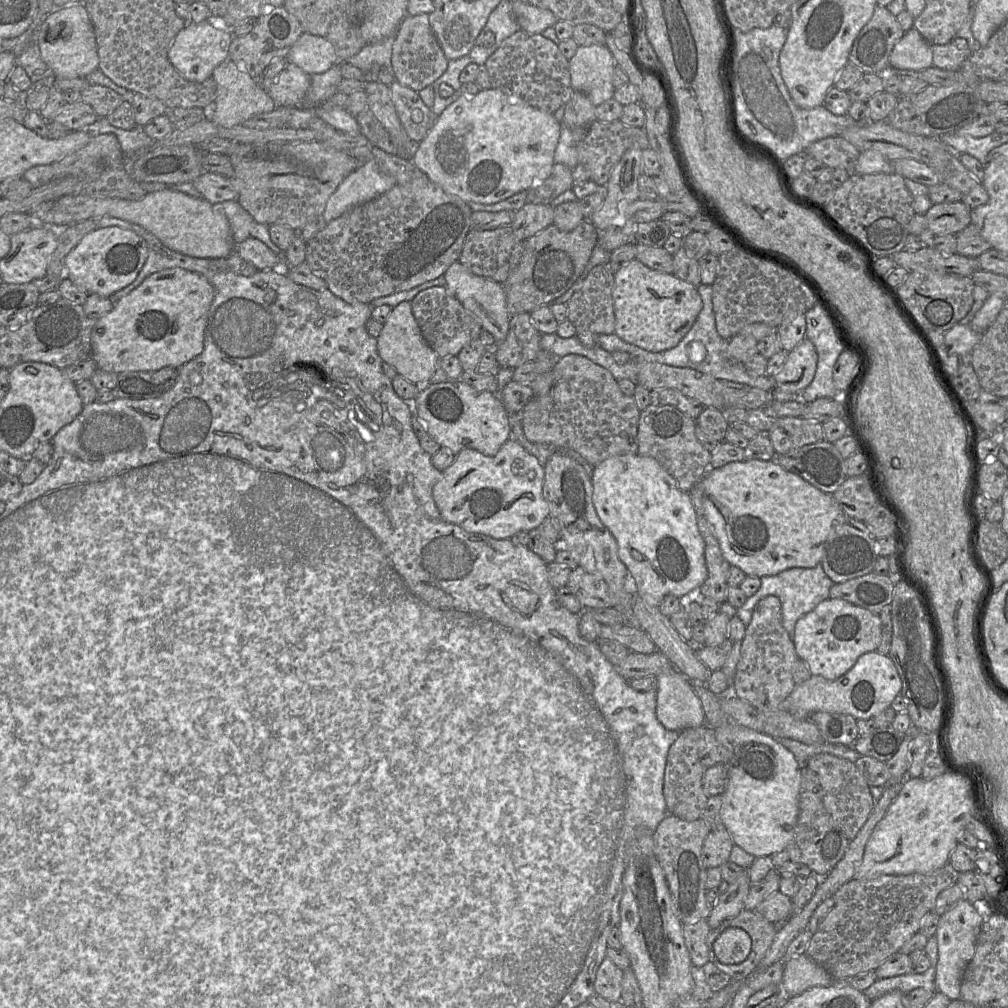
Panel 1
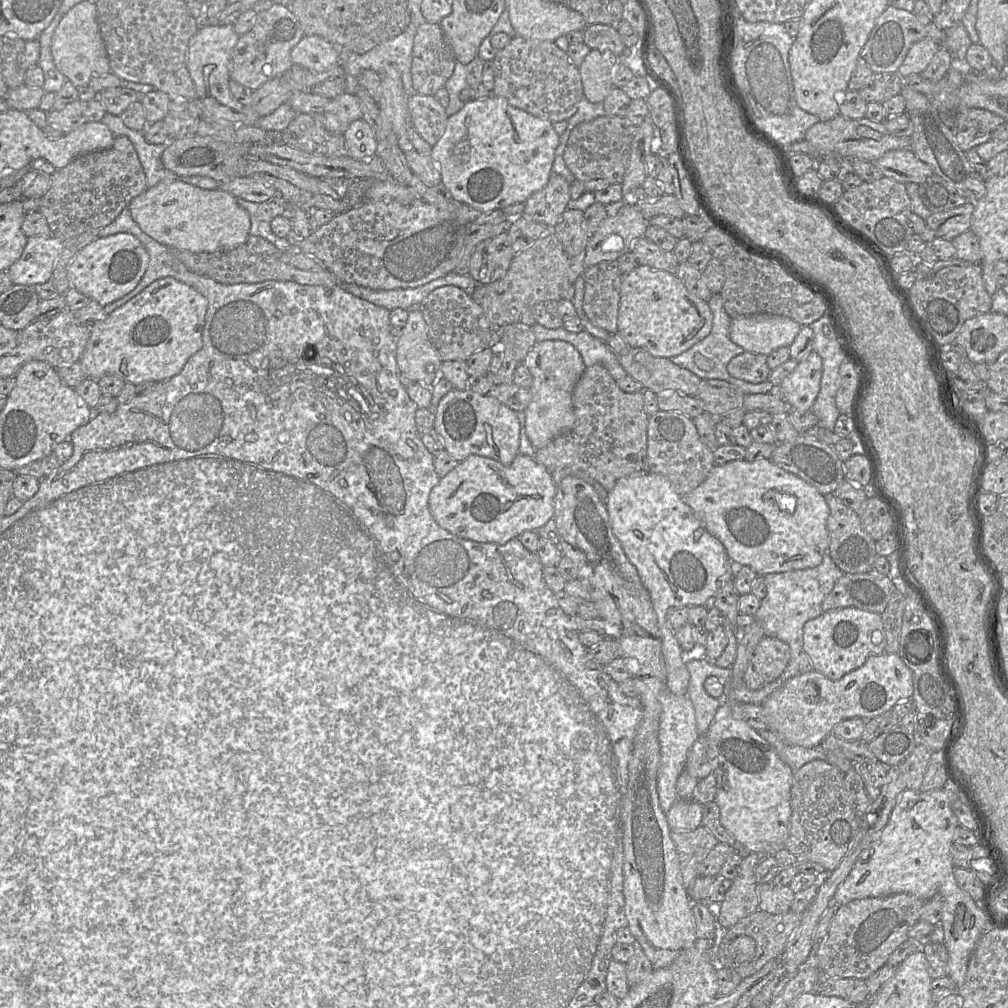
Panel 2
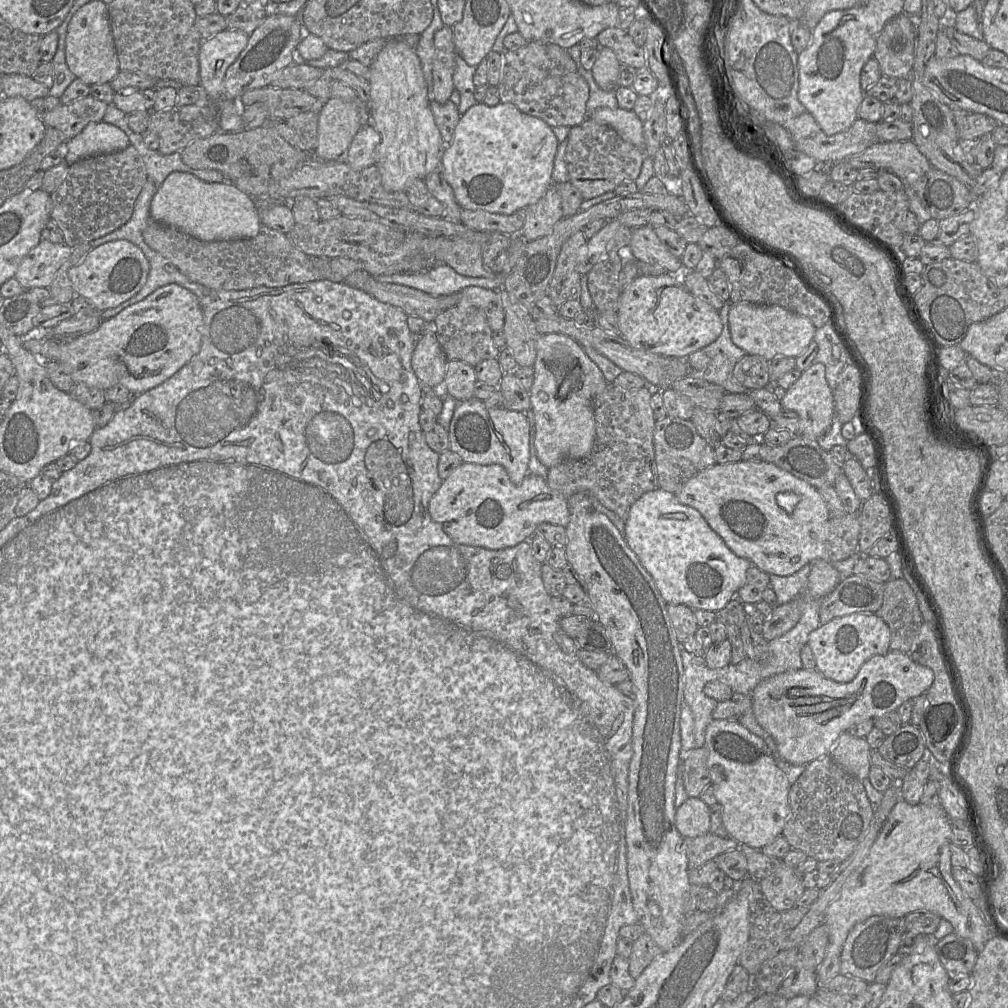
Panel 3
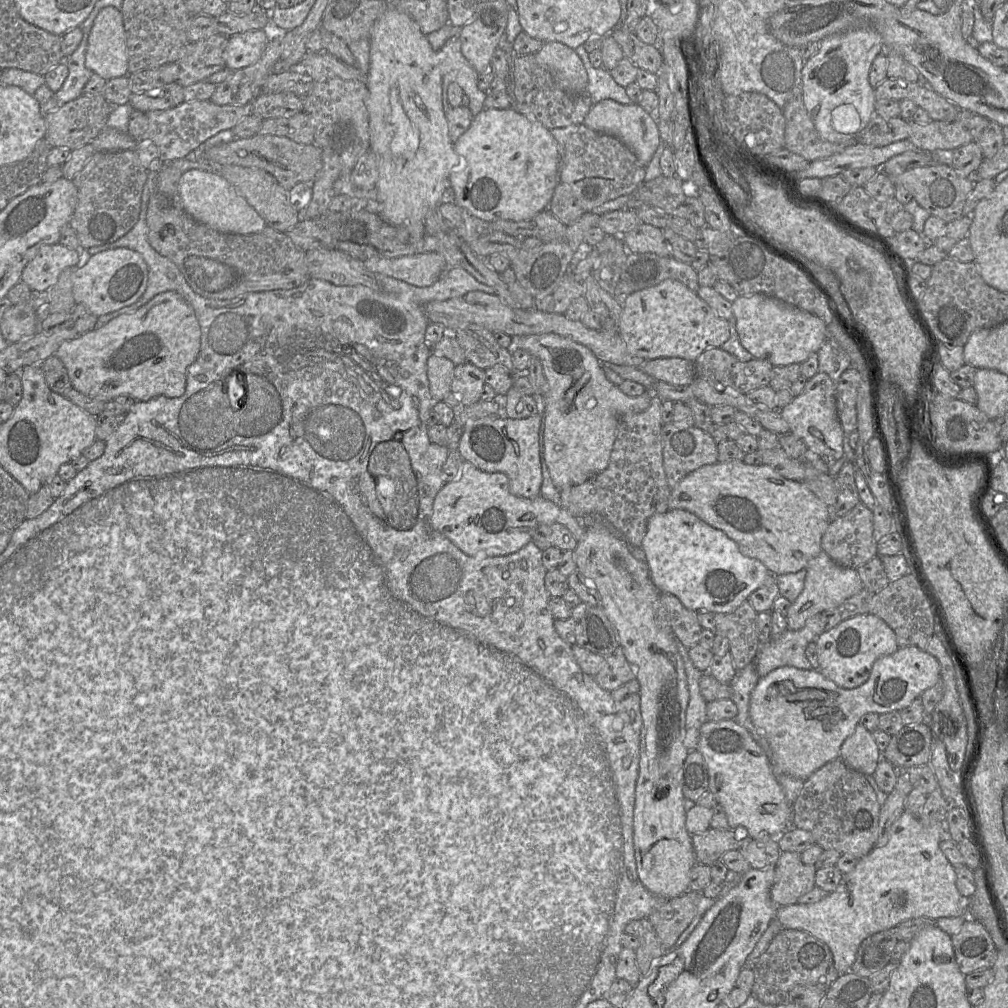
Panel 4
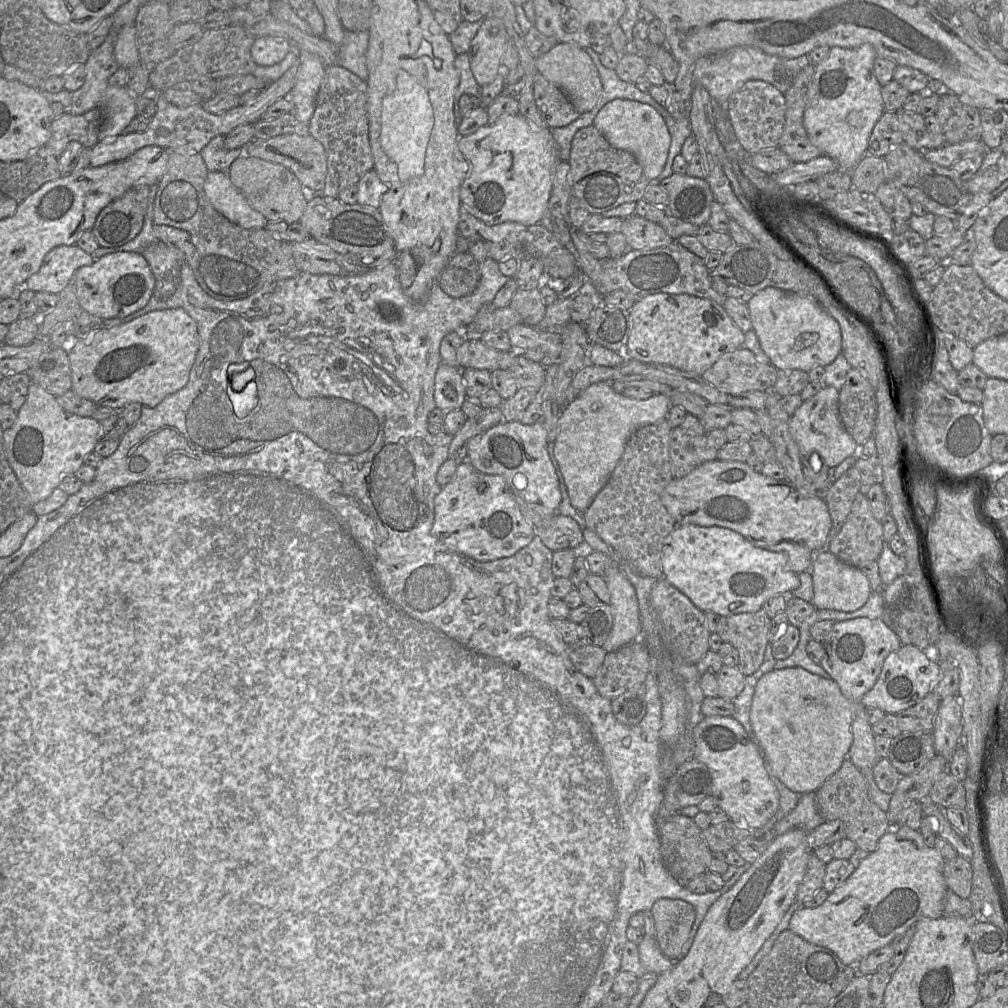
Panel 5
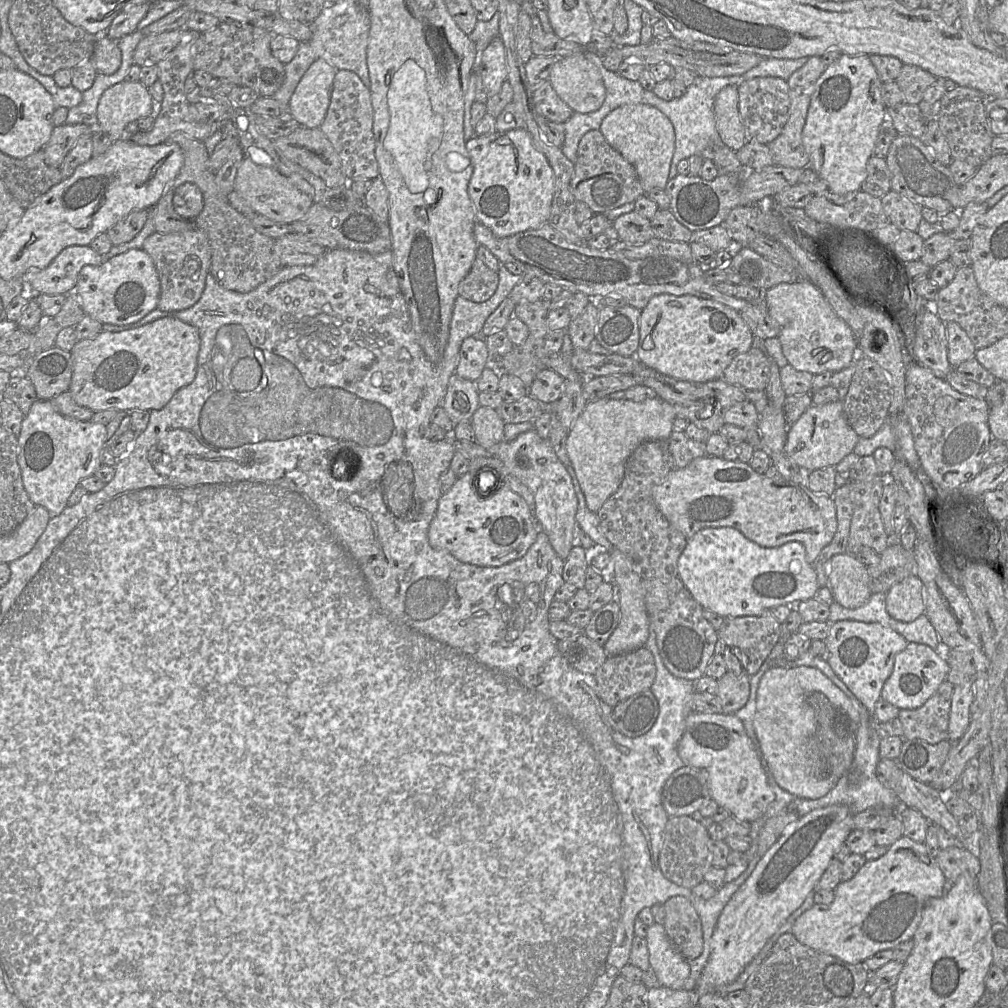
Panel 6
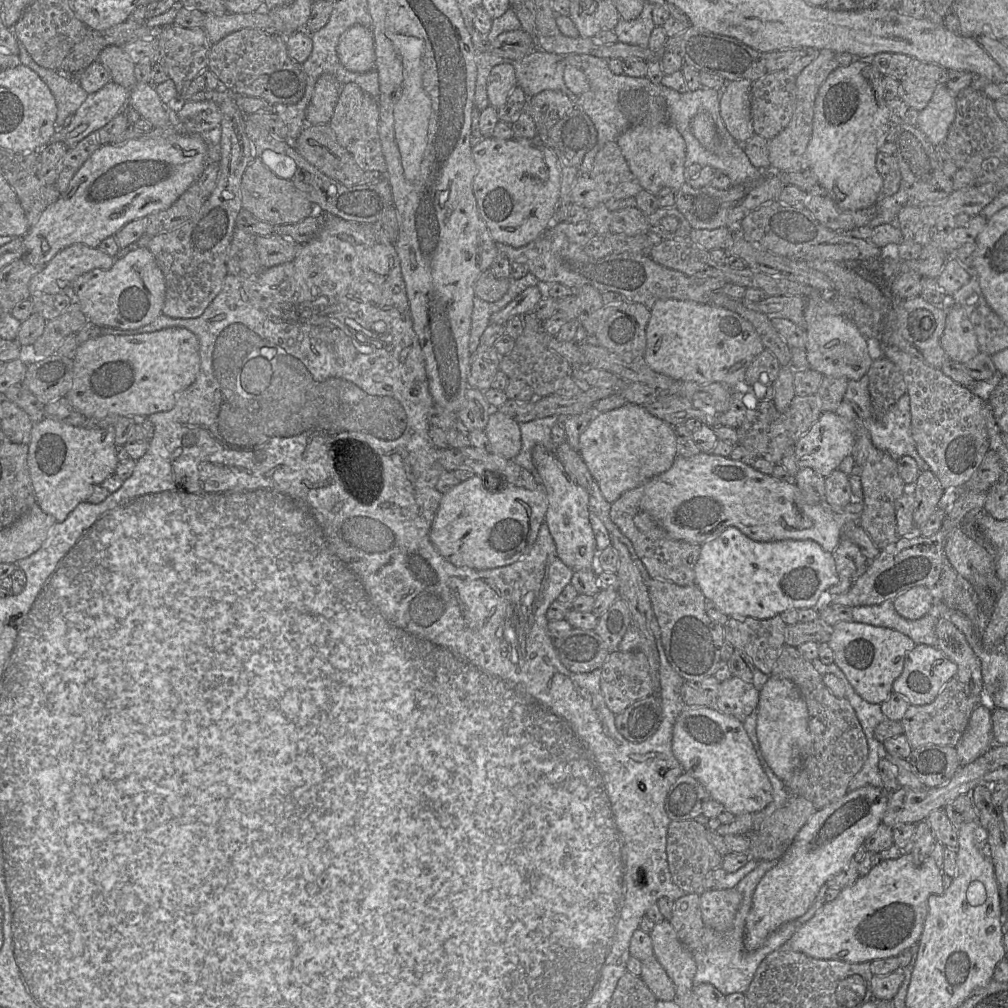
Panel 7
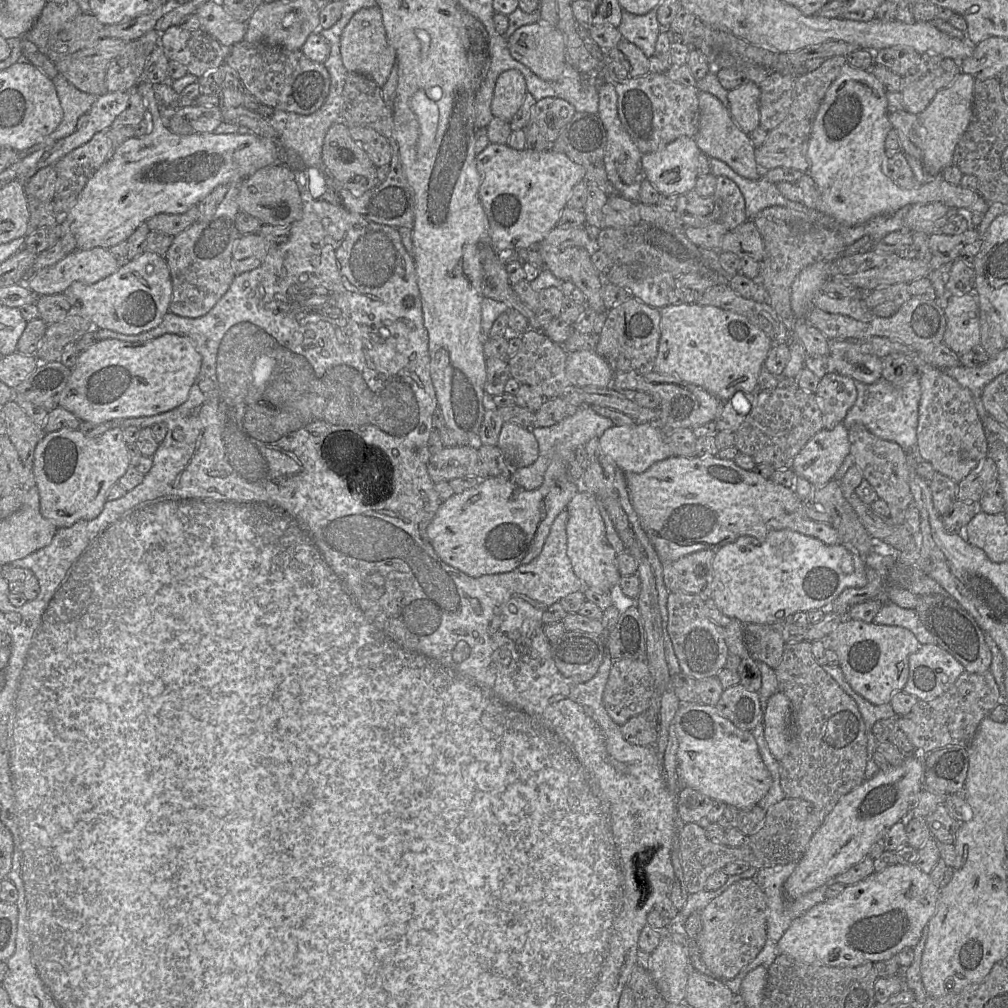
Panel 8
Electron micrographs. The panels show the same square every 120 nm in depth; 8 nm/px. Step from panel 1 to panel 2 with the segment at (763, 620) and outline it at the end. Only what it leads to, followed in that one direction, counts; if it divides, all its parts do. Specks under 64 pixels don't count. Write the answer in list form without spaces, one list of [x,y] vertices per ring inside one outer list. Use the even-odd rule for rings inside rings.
[[[764,635],[751,656],[743,684],[750,690],[758,690],[775,681],[786,669],[790,659],[787,643]]]

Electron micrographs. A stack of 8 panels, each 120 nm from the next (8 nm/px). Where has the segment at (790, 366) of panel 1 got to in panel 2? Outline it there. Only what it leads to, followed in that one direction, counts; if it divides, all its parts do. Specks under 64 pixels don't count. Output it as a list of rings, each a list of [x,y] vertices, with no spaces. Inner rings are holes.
[[[812,351],[798,362],[795,370],[783,380],[780,387],[784,400],[791,405],[792,410],[811,410],[819,394],[822,371],[822,359]]]

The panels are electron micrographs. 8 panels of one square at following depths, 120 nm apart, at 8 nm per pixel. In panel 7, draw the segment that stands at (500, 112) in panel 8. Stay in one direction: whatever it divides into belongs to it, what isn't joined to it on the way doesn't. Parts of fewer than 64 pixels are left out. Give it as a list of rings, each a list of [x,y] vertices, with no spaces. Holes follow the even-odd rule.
[[[509,63],[496,65],[487,80],[487,96],[490,106],[496,109],[502,107],[516,86],[517,77],[514,67]]]

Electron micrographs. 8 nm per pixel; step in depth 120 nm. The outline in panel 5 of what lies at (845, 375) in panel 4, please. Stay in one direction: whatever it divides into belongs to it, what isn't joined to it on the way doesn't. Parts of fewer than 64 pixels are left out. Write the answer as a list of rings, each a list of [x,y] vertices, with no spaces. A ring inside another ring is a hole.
[[[854,368],[839,390],[838,411],[843,426],[858,445],[872,437],[877,413],[875,389]]]

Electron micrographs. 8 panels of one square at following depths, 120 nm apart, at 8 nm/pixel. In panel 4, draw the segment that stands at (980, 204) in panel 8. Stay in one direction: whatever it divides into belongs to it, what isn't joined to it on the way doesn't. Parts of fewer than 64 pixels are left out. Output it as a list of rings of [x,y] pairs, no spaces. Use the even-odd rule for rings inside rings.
[[[858,28],[827,36],[819,41],[817,54],[806,60],[802,69],[802,94],[805,108],[819,136],[839,145],[850,145],[859,137],[875,113],[875,91],[869,83],[869,71],[875,57],[883,52],[883,41],[872,29]]]

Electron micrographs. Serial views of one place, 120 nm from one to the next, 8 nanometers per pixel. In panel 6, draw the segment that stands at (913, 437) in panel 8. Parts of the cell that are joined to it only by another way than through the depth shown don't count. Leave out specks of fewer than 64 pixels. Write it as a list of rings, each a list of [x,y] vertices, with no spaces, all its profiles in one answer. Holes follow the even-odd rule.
[[[904,413],[889,416],[882,427],[869,438],[859,438],[853,452],[859,457],[872,456],[879,447],[885,447],[903,459],[913,470],[921,470],[921,462],[915,451],[912,432]]]

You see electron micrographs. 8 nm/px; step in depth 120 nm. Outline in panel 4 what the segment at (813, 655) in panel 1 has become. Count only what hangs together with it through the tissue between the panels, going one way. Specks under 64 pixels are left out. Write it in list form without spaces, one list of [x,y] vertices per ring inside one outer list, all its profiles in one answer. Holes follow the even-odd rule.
[[[871,613],[859,614],[842,621],[831,630],[821,633],[815,642],[818,671],[844,689],[853,689],[865,683],[875,661],[899,648],[894,631],[884,620]]]

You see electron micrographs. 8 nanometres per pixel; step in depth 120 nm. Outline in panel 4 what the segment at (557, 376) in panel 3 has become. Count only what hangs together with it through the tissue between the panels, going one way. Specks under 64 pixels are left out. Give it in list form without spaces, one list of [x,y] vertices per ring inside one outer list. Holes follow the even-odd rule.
[[[535,334],[511,338],[514,348],[520,348],[540,359],[547,380],[547,392],[543,395],[544,458],[551,479],[559,491],[562,487],[582,484],[607,468],[620,416],[645,411],[651,403],[653,393],[646,390],[637,397],[624,394],[606,378],[602,363],[589,348],[563,336]]]

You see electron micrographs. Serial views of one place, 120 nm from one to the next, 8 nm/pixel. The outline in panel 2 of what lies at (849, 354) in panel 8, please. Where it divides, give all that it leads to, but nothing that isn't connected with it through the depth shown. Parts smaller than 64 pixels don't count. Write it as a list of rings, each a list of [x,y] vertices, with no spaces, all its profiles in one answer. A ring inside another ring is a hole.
[[[755,314],[732,319],[729,337],[745,351],[767,356],[780,347],[789,347],[801,328],[786,316]]]

